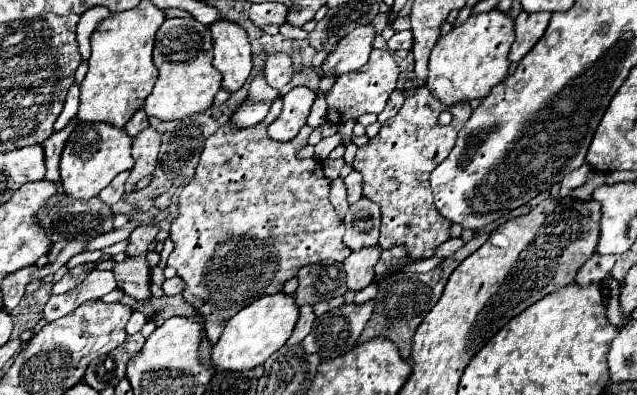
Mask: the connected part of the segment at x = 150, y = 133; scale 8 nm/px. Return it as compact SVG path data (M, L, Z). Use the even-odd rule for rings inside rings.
M147 127L145 131L141 131L135 139L133 139L133 159L135 165L131 169L131 175L125 183L125 193L133 193L135 185L139 179L151 175L155 171L157 165L157 157L159 157L159 133L153 127Z

